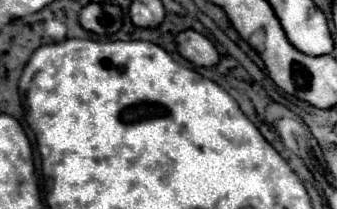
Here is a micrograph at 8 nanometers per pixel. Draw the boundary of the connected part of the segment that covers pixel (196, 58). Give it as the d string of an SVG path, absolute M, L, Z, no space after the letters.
M185 30L177 34L177 52L195 66L215 66L219 62L215 46L195 30Z

